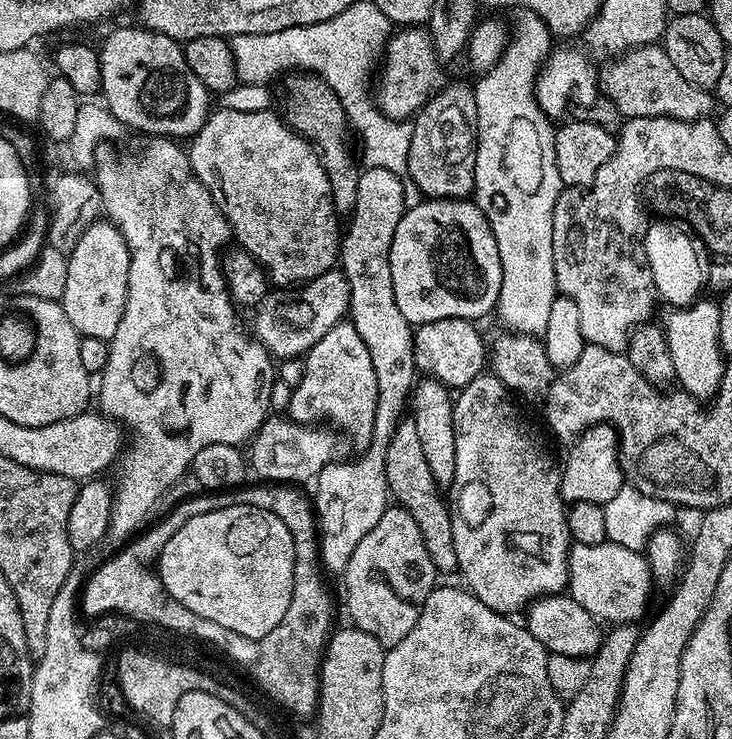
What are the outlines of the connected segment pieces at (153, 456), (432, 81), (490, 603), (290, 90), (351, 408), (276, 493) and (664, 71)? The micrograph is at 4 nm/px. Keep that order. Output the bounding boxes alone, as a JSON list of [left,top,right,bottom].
[[94,138,274,550],[374,27,438,121],[450,374,570,615],[282,70,361,214],[287,322,378,450],[82,482,326,665],[598,45,716,122]]

